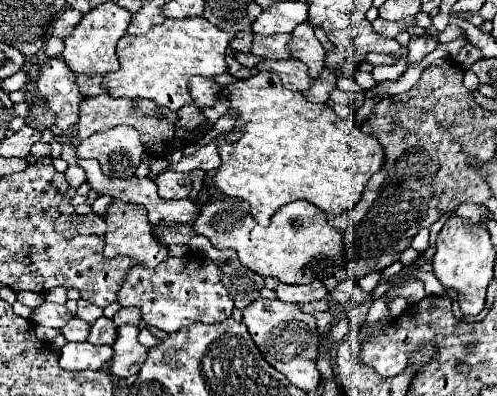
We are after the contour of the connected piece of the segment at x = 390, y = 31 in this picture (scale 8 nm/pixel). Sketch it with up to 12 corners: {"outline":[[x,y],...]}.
{"outline":[[414,16],[389,22],[377,18],[373,30],[381,36],[395,38],[413,26]]}

